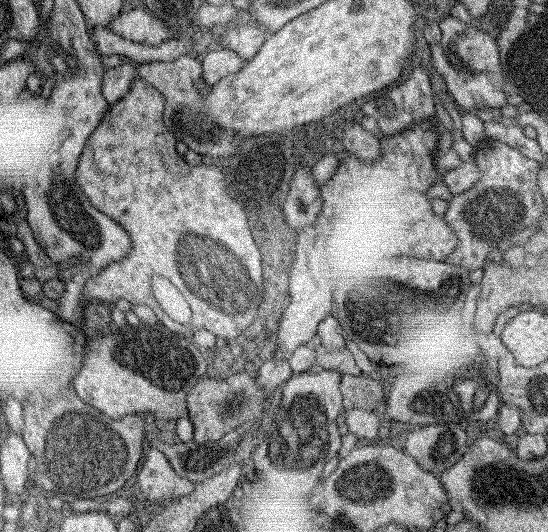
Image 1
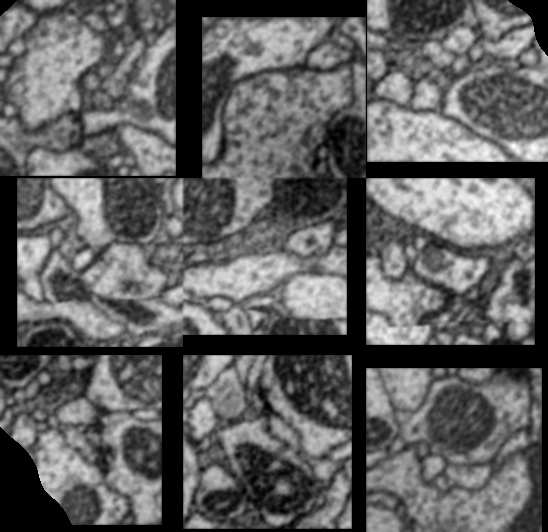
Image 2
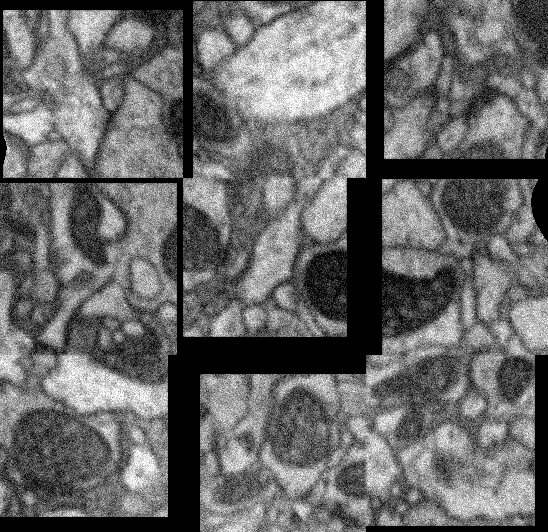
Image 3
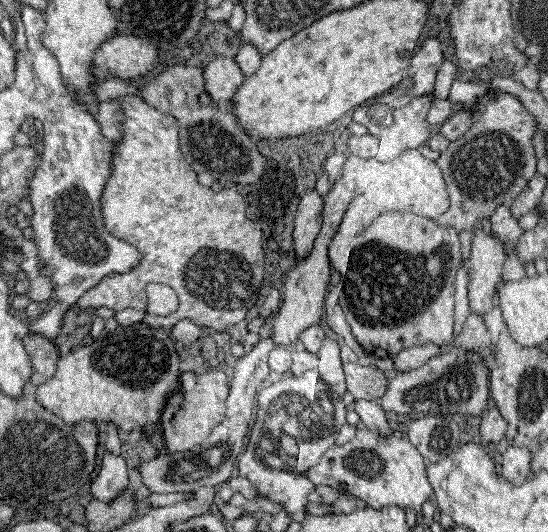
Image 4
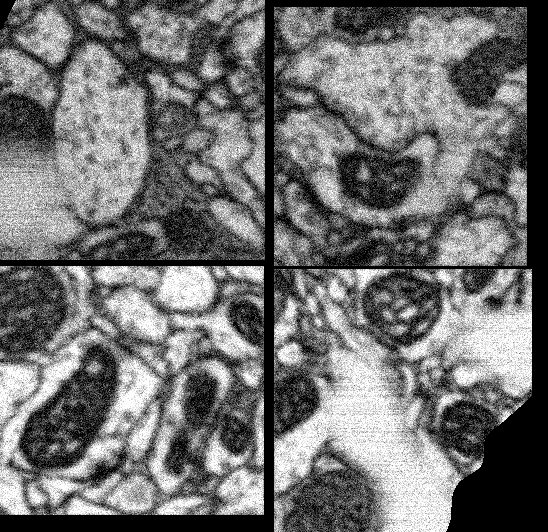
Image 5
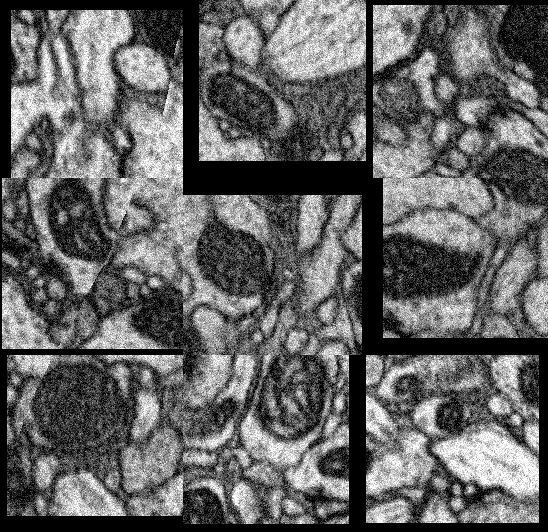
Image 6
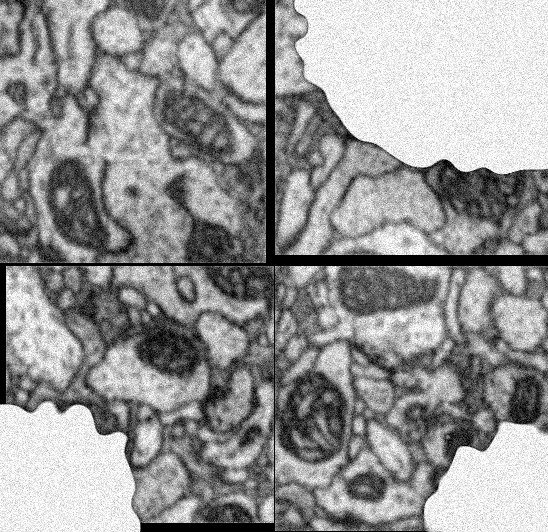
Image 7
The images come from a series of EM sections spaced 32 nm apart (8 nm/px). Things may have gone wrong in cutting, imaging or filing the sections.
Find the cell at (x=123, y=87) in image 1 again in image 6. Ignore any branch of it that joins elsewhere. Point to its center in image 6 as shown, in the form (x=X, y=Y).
(x=121, y=140)

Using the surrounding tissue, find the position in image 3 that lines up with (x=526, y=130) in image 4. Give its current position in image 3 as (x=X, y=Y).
(x=518, y=138)

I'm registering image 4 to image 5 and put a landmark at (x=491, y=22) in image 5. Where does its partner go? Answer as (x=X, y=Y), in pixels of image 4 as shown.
(x=262, y=253)

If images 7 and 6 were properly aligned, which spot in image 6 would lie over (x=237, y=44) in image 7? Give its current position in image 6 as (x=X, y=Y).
(x=283, y=23)

